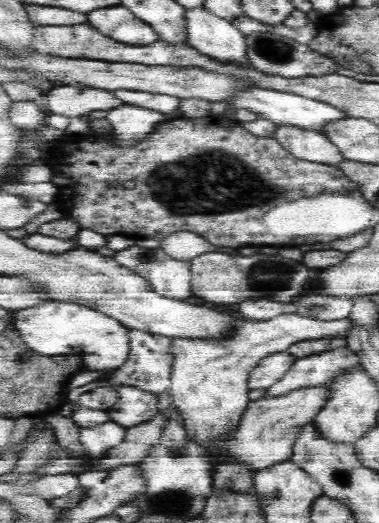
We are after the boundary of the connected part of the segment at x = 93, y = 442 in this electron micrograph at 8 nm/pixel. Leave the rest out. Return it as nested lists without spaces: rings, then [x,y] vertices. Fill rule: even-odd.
[[[108,422],[90,429],[81,429],[81,444],[93,457],[100,458],[111,449],[118,447],[127,436],[129,427],[118,422]]]

